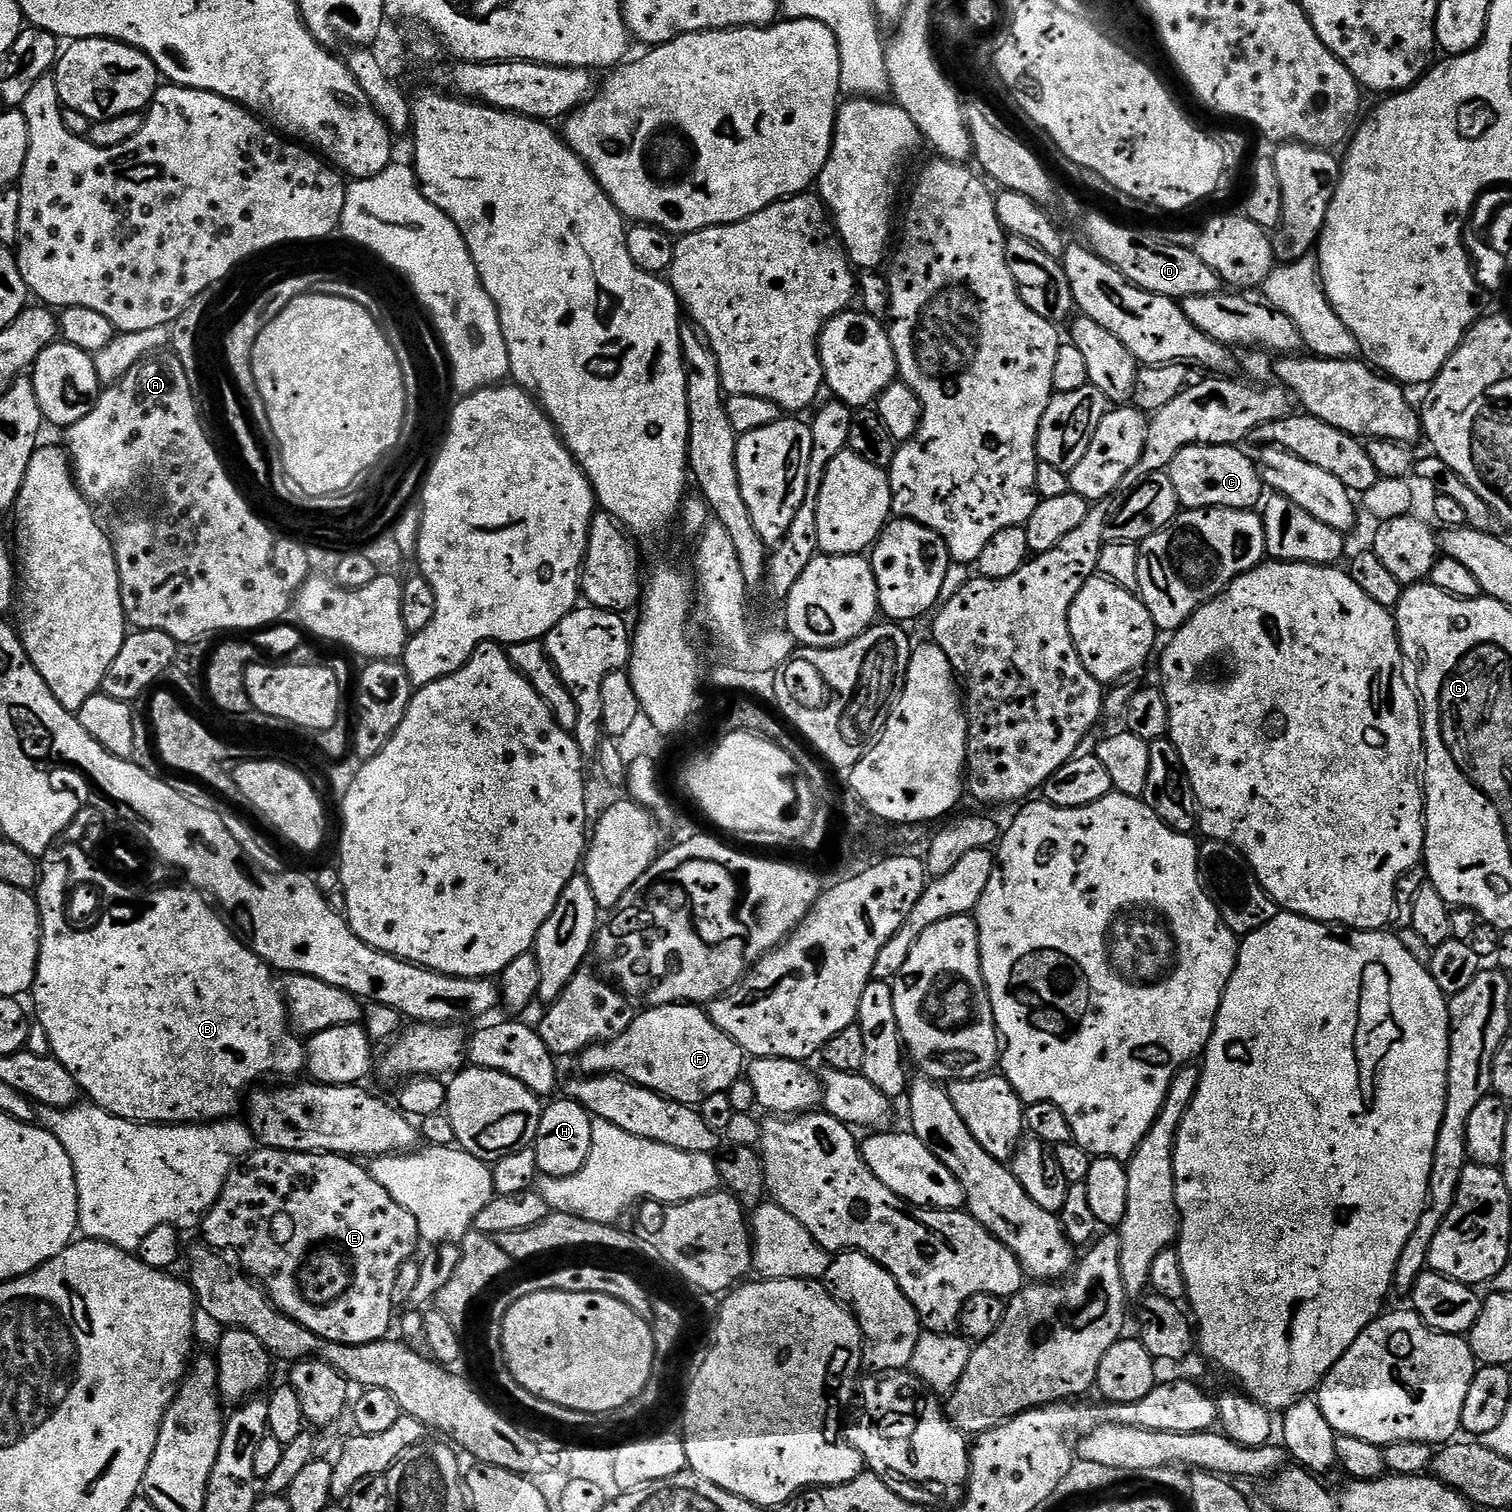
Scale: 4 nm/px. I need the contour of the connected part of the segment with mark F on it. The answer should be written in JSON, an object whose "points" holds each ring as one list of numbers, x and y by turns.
{"points":[[667,1004,666,1006,658,1006,657,1008,645,1007,641,1014,633,1015,632,1024,622,1033,621,1036,615,1036,613,1040,602,1044,593,1044,591,1048,585,1048,579,1053,578,1061,580,1060,580,1072,584,1074,615,1074,624,1077,625,1080,632,1080,635,1084,642,1085,643,1088,648,1088,652,1092,659,1092,662,1096,667,1096,670,1100,678,1100,681,1104,692,1104,700,1102,696,1100,704,1100,707,1096,716,1096,727,1093,728,1087,738,1079,741,1079,742,1073,746,1068,746,1054,742,1051,730,1037,722,1030,718,1030,718,1026,714,1026,714,1022,708,1017,707,1011,703,1007,694,1004]]}

